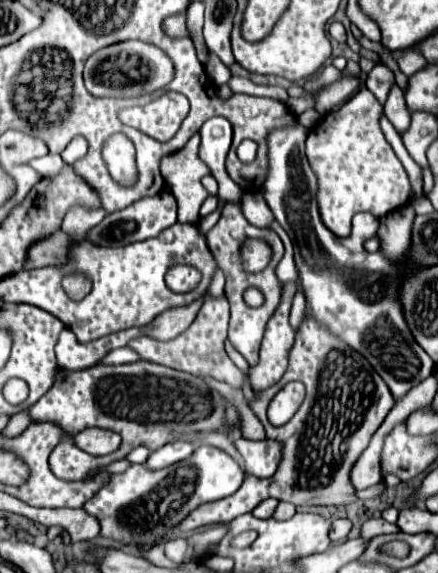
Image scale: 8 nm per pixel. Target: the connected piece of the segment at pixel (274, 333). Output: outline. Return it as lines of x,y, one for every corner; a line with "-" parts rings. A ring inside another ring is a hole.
284,284
282,302
268,320
268,332
264,332
260,346
260,362
258,366
250,368
250,384
254,390
264,390
276,384
288,368
288,354
294,346
294,328
288,322
294,292
296,284

